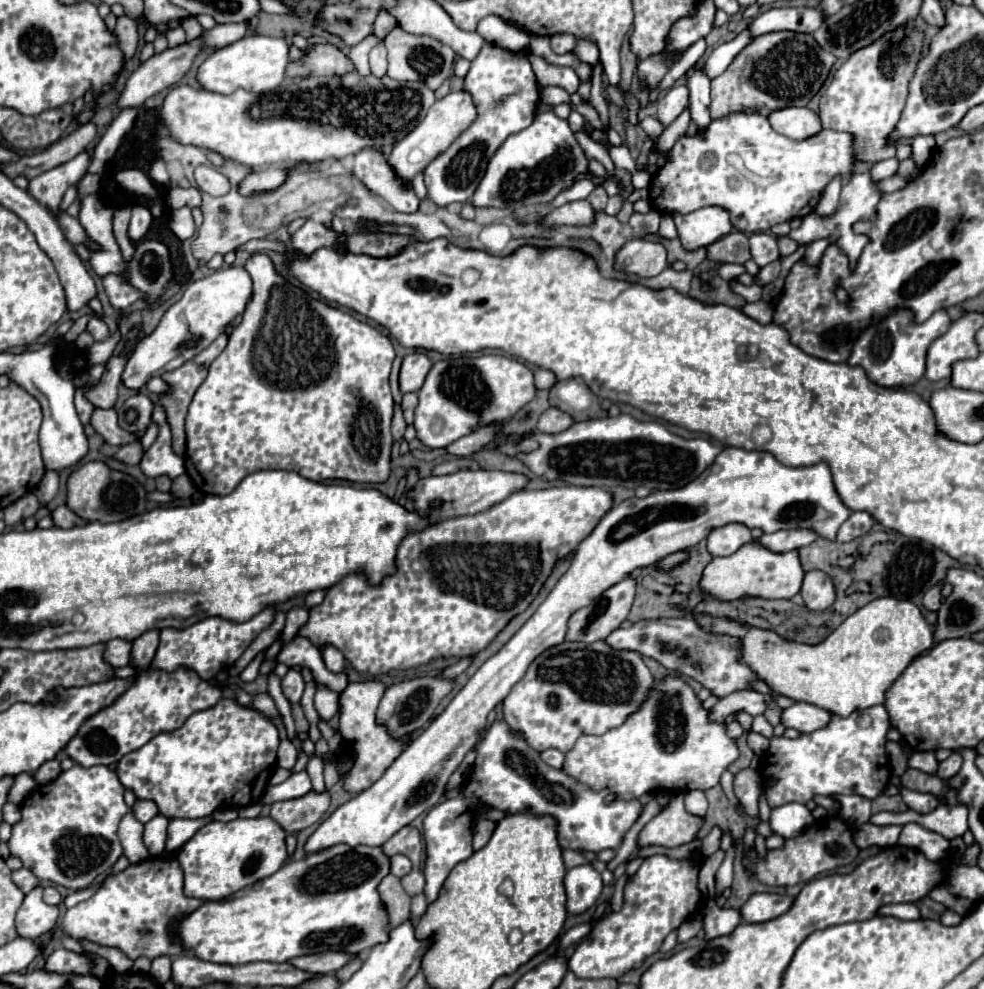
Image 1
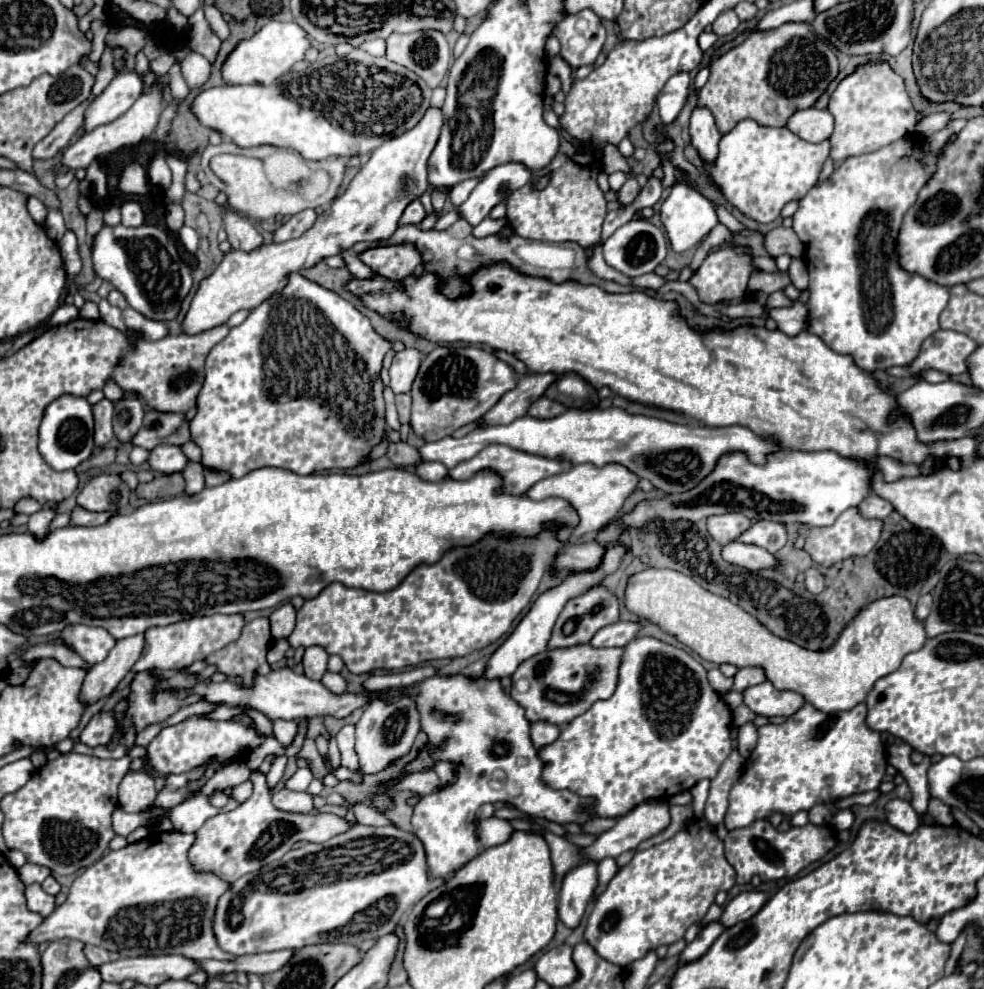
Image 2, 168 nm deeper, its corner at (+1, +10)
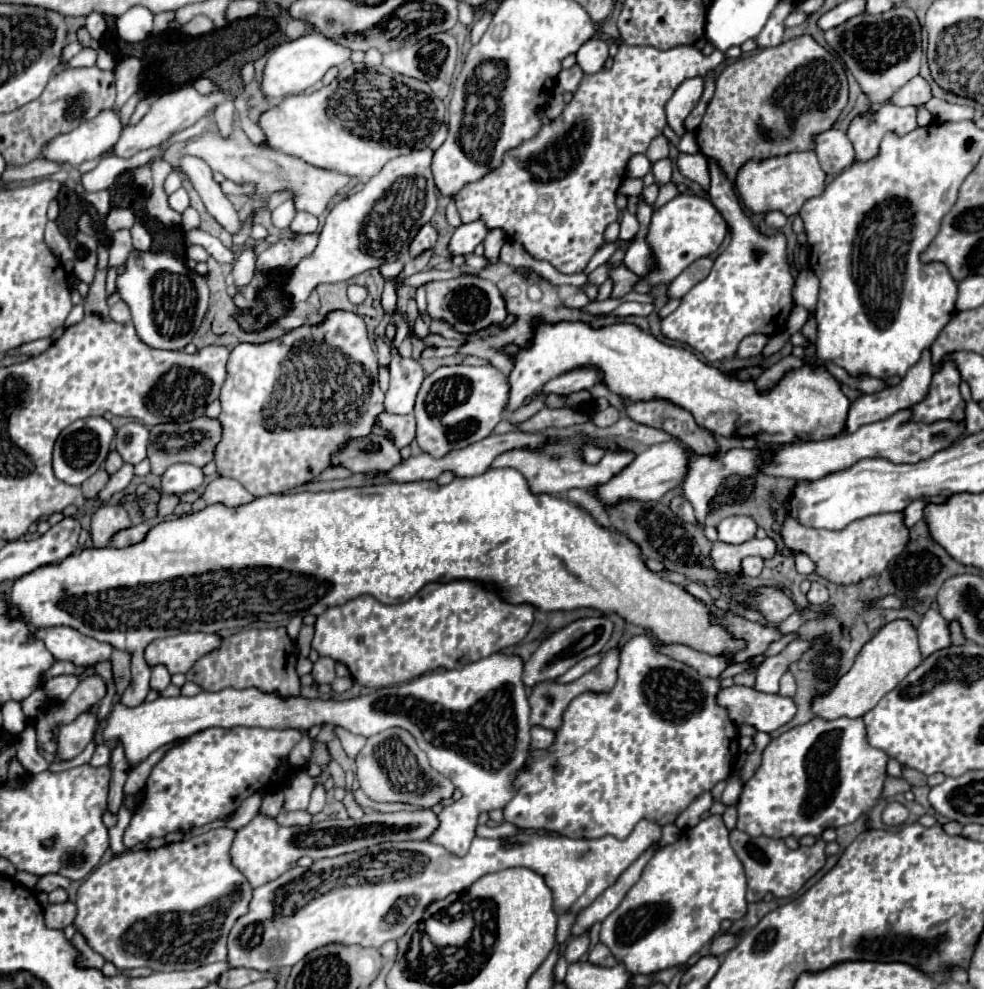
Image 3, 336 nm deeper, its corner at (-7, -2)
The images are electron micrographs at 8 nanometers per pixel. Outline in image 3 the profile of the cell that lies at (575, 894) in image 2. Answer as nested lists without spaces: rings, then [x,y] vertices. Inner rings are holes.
[[[585,933],[585,937],[571,937],[567,943],[567,951],[565,951],[565,959],[569,963],[579,961],[589,949],[589,935]]]

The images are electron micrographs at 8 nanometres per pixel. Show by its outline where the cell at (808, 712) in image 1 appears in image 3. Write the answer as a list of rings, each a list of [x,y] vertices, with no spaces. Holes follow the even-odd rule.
[[[751,687],[721,689],[717,703],[729,711],[729,717],[741,725],[753,725],[757,731],[775,731],[795,717],[795,701],[783,695],[767,695]]]

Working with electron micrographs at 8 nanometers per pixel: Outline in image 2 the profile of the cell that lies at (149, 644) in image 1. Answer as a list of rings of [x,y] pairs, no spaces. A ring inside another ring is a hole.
[[[133,635],[117,641],[107,659],[89,669],[79,693],[79,701],[85,705],[93,705],[99,699],[107,697],[137,663],[137,659],[141,657],[141,649],[143,635]]]

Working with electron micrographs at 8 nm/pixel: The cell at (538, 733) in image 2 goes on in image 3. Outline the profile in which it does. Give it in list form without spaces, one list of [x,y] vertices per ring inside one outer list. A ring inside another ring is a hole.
[[[545,727],[531,729],[531,747],[533,749],[547,749],[549,745],[553,745],[553,741],[555,741],[555,733],[551,729],[545,729]]]

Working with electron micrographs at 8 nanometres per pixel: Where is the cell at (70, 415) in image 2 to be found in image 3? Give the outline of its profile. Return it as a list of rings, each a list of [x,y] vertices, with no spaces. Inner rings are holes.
[[[85,417],[65,427],[57,437],[55,449],[53,449],[55,477],[69,485],[81,485],[85,479],[89,479],[103,465],[107,451],[111,447],[113,433],[115,433],[113,425],[105,417]]]

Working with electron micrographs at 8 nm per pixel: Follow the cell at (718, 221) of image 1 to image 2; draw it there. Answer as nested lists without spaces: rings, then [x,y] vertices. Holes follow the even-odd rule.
[[[683,183],[673,185],[669,197],[661,203],[659,215],[661,215],[661,223],[663,223],[665,231],[667,231],[671,249],[677,251],[677,253],[695,247],[719,223],[713,203],[707,197],[703,197],[699,191],[683,185]]]

